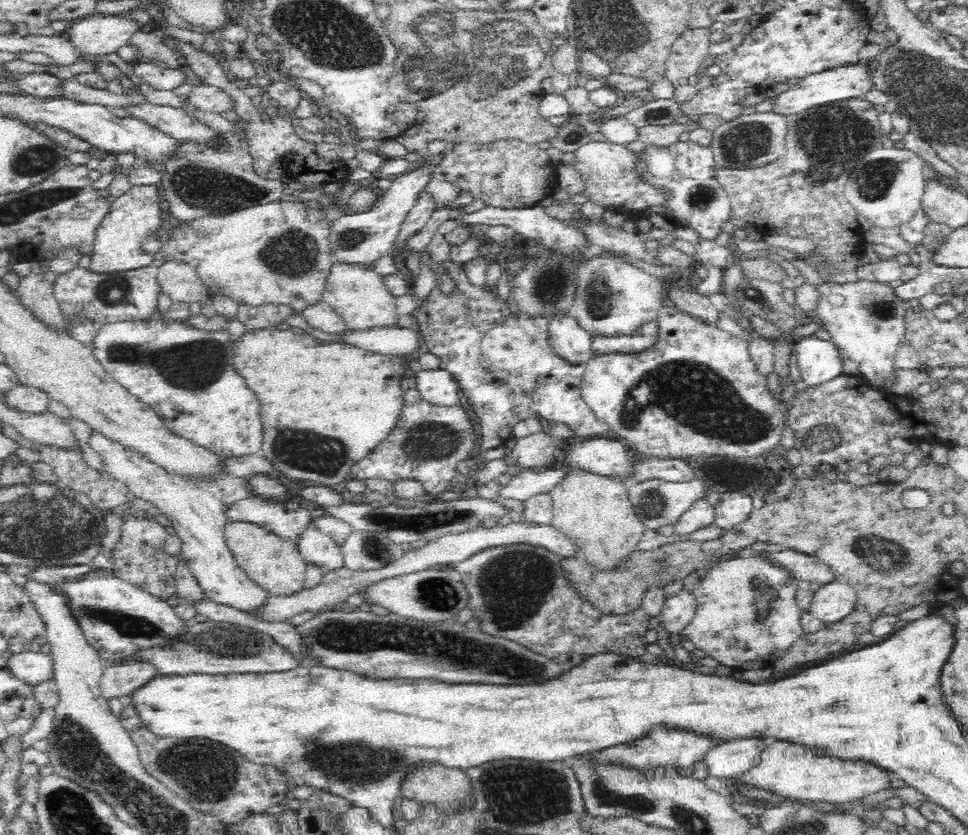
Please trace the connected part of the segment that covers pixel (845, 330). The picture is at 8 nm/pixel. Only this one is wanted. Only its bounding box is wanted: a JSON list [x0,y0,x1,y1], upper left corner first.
[811,279,908,390]

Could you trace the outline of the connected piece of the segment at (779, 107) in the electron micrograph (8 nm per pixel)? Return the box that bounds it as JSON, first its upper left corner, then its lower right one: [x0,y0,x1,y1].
[772,62,873,117]

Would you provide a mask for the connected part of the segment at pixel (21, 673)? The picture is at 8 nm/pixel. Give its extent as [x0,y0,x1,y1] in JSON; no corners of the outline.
[7,652,53,686]

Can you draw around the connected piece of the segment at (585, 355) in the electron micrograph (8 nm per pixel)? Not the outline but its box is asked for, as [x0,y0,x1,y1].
[548,316,592,366]

